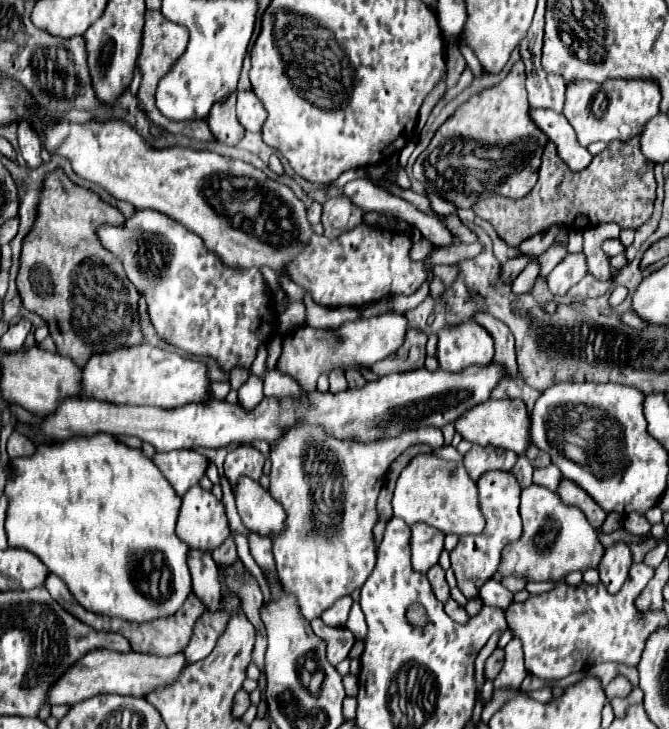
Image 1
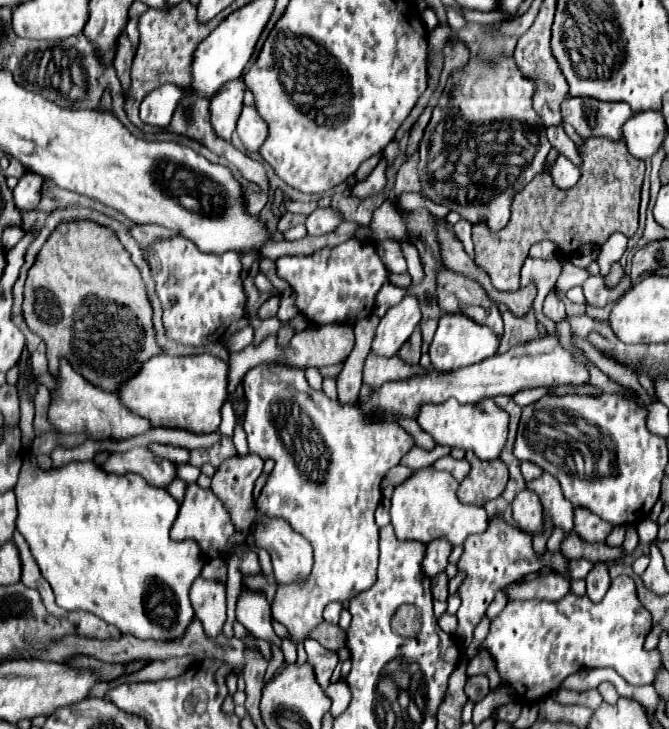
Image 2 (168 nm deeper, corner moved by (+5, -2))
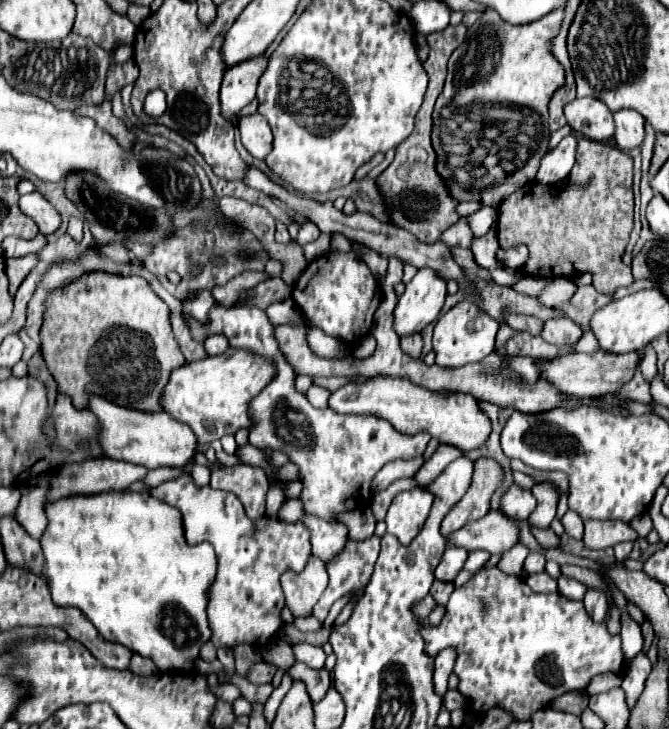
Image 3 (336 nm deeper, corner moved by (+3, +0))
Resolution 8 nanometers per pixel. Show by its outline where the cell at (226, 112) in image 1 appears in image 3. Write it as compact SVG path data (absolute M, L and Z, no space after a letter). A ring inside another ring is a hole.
M258 56L226 70L220 88L220 106L222 106L222 116L226 116L228 122L236 122L238 110L242 110L250 100L254 100L256 84L264 68L266 68L266 58Z

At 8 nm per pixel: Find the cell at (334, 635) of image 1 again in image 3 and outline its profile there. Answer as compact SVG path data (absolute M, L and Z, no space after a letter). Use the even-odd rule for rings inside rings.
M296 662L296 664L292 666L290 676L292 676L294 680L306 682L308 694L310 694L312 702L320 702L320 700L324 698L326 690L330 688L330 684L332 684L332 682L330 682L330 670L328 670L328 668L314 670L314 668L310 668L310 666L306 666L306 664L300 664L300 662Z

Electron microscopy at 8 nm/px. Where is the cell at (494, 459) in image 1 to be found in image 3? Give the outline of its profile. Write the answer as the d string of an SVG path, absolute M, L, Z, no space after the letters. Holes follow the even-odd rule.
M494 458L474 460L474 478L460 502L456 502L442 520L442 536L462 528L468 520L478 520L490 512L490 498L504 480L504 470Z

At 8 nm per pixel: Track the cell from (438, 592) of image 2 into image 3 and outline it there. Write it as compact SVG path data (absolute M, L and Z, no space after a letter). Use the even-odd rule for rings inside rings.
M434 580L434 586L430 588L430 594L434 596L434 600L440 604L440 606L446 606L446 602L448 602L448 598L450 598L450 594L454 592L454 582L438 582L438 580Z

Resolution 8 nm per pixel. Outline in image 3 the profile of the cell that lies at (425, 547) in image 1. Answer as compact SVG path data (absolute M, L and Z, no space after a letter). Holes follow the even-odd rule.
M446 546L444 550L444 556L442 556L442 562L436 566L434 574L438 580L448 580L452 582L456 578L456 574L462 570L464 562L466 562L466 550L462 548L456 548L456 546Z

